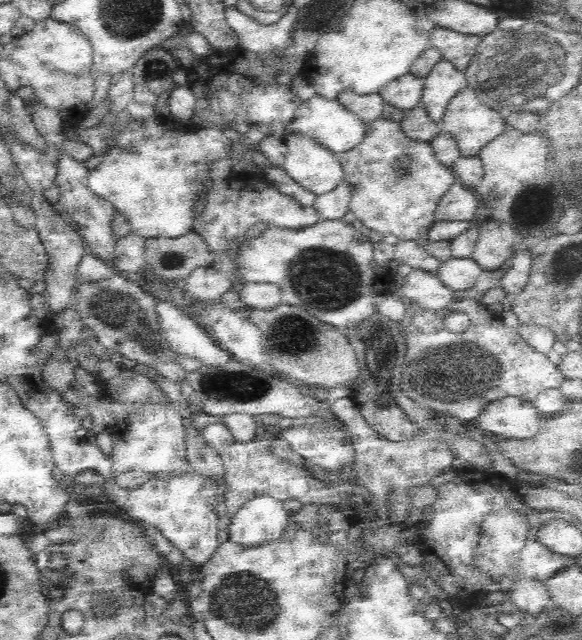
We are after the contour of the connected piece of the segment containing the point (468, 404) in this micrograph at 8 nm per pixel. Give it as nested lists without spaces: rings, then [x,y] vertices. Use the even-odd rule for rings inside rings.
[[[466,298],[454,302],[446,306],[446,310],[440,310],[438,316],[424,316],[424,312],[410,302],[407,306],[412,313],[412,321],[404,330],[404,338],[406,362],[410,364],[402,374],[402,386],[408,396],[416,396],[420,404],[436,412],[444,412],[454,418],[458,416],[460,420],[475,420],[488,402],[518,397],[534,403],[538,394],[559,388],[565,380],[558,366],[550,364],[547,355],[534,350],[517,330],[504,325],[503,316],[490,314],[478,300]],[[452,308],[470,317],[470,328],[465,332],[452,333],[444,327],[444,318]]]

